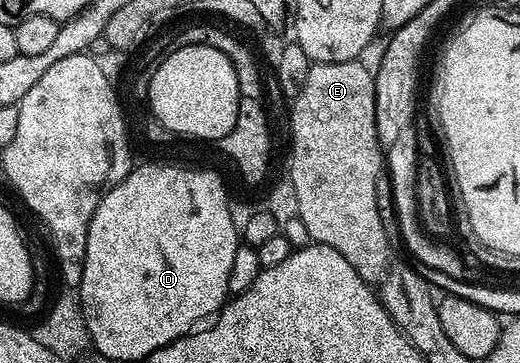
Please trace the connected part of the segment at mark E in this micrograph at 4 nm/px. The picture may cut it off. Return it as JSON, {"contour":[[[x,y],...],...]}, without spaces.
{"contour":[[[354,60],[351,62],[318,62],[310,65],[307,72],[307,84],[303,84],[303,92],[299,92],[299,96],[292,99],[291,102],[293,111],[289,114],[289,134],[293,137],[293,147],[289,150],[287,180],[295,188],[297,217],[303,220],[310,239],[318,246],[335,248],[335,252],[339,252],[339,256],[343,256],[343,260],[347,260],[347,264],[351,264],[351,268],[355,268],[355,272],[363,281],[380,284],[385,281],[385,276],[391,269],[391,263],[389,263],[391,243],[386,233],[383,232],[383,223],[379,218],[379,209],[376,204],[376,181],[383,175],[383,151],[381,141],[377,139],[377,125],[375,124],[375,84],[373,83],[375,74],[370,67],[368,70],[363,63],[364,61]]]}

